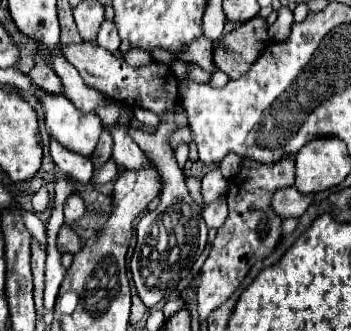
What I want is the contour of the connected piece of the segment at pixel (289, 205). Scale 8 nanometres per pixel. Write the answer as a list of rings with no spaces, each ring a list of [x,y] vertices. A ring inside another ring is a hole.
[[[288,187],[274,193],[272,207],[278,211],[278,215],[286,219],[286,217],[300,217],[310,203],[312,203],[312,195],[304,195],[294,187]]]

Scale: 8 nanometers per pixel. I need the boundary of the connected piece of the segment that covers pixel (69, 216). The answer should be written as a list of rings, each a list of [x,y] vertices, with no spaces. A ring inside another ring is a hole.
[[[70,195],[64,203],[64,221],[72,223],[78,221],[84,215],[84,201],[80,199],[80,195]]]

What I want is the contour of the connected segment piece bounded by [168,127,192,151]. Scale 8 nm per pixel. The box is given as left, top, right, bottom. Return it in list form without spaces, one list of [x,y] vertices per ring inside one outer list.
[[[182,127],[182,129],[178,129],[178,131],[174,131],[172,133],[172,137],[170,137],[170,147],[172,147],[172,151],[176,151],[176,147],[178,145],[190,145],[190,141],[192,141],[192,137],[190,137],[190,129],[188,127]]]

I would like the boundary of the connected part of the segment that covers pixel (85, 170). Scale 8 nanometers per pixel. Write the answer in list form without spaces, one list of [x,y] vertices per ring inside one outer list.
[[[52,139],[52,143],[50,143],[50,153],[52,153],[52,159],[54,159],[56,167],[64,175],[72,177],[76,183],[84,183],[86,185],[92,179],[92,171],[94,169],[92,169],[90,159],[68,151],[64,145],[56,143],[56,139]]]

